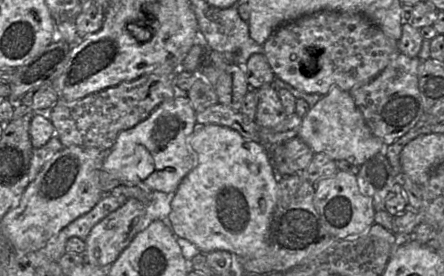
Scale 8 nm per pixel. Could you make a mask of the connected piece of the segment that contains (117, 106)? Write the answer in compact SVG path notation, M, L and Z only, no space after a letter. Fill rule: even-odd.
M174 68L155 69L133 81L122 82L81 99L58 99L51 107L50 122L64 147L94 147L108 152L120 132L145 120L163 101L179 93L175 89Z

